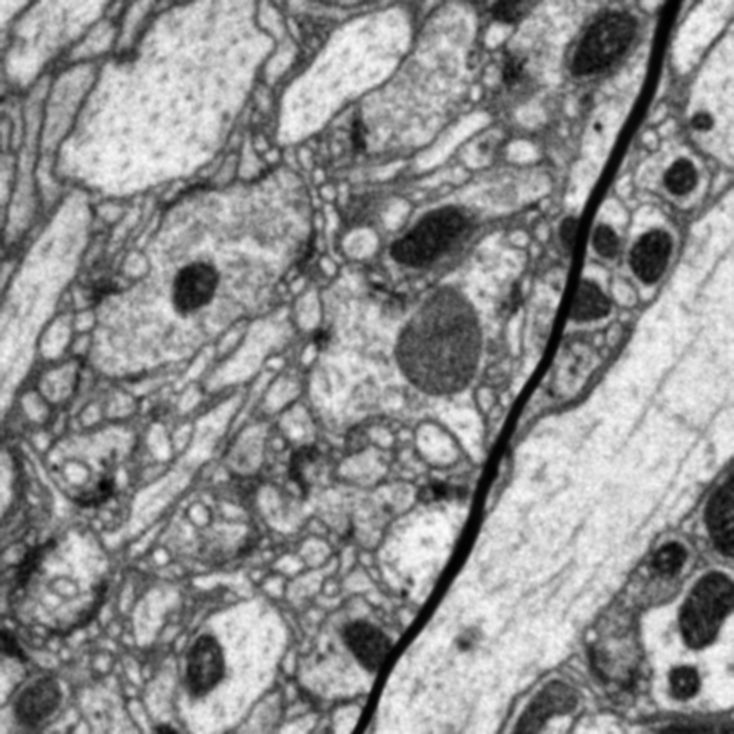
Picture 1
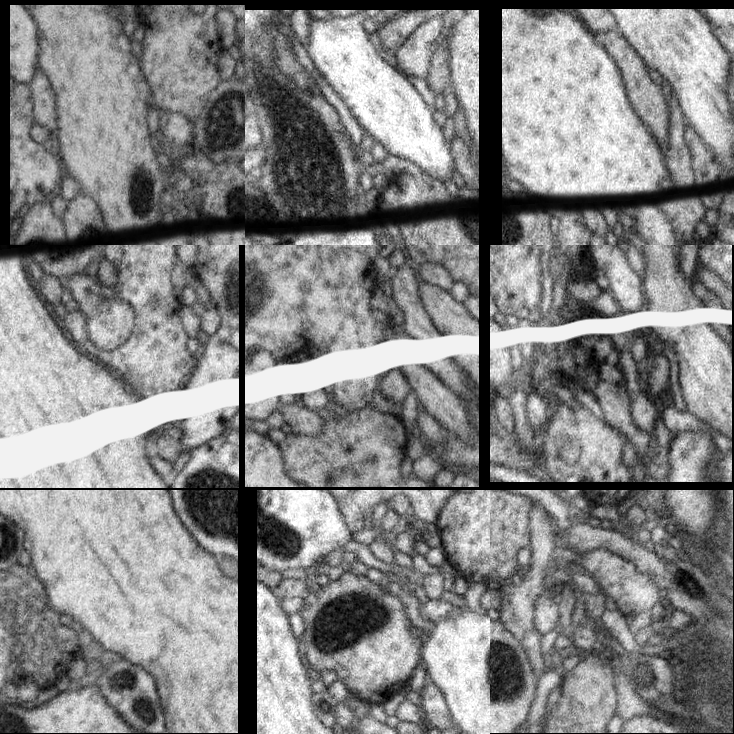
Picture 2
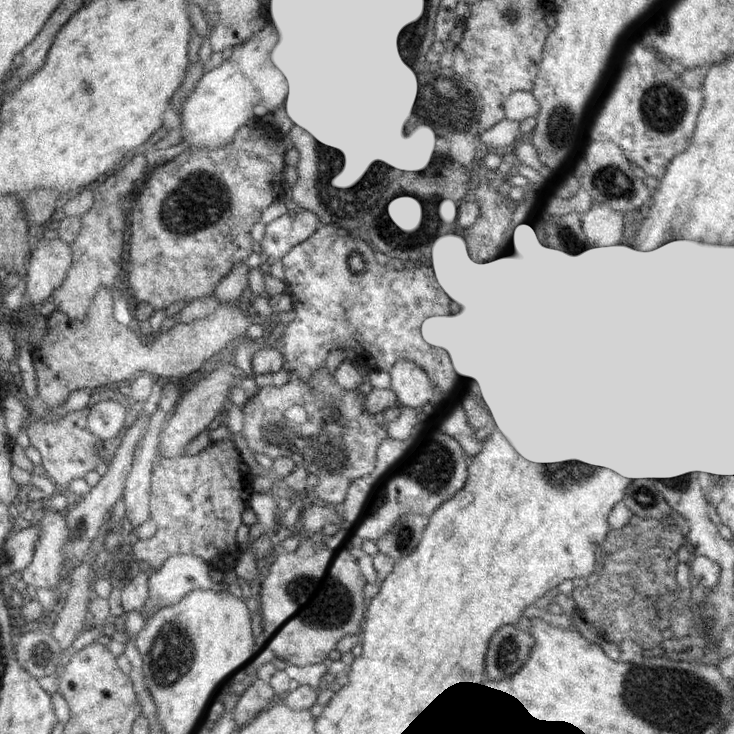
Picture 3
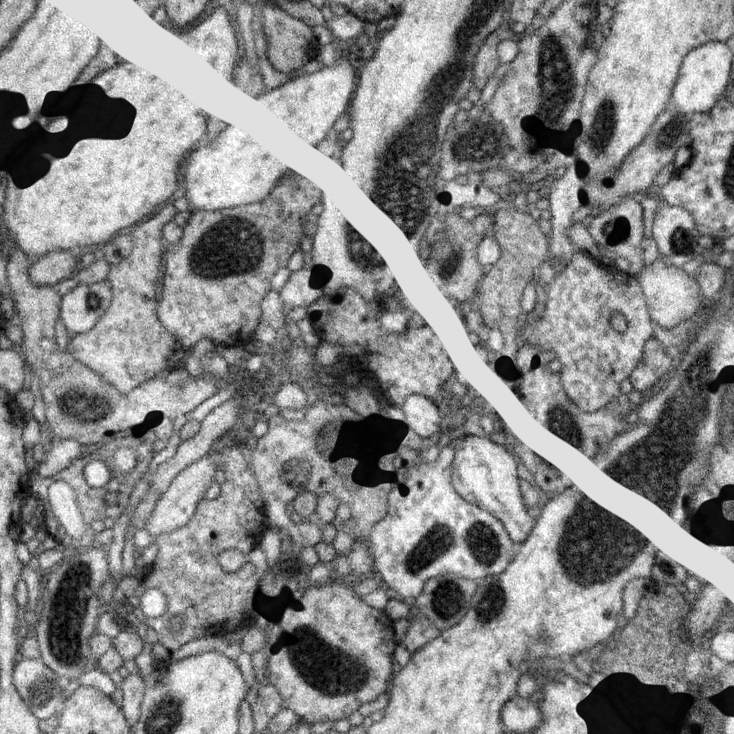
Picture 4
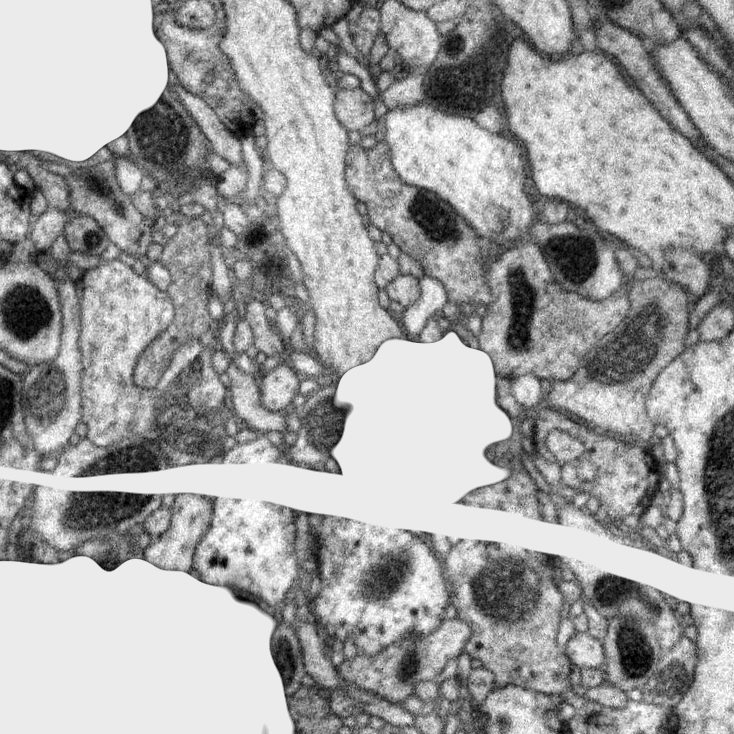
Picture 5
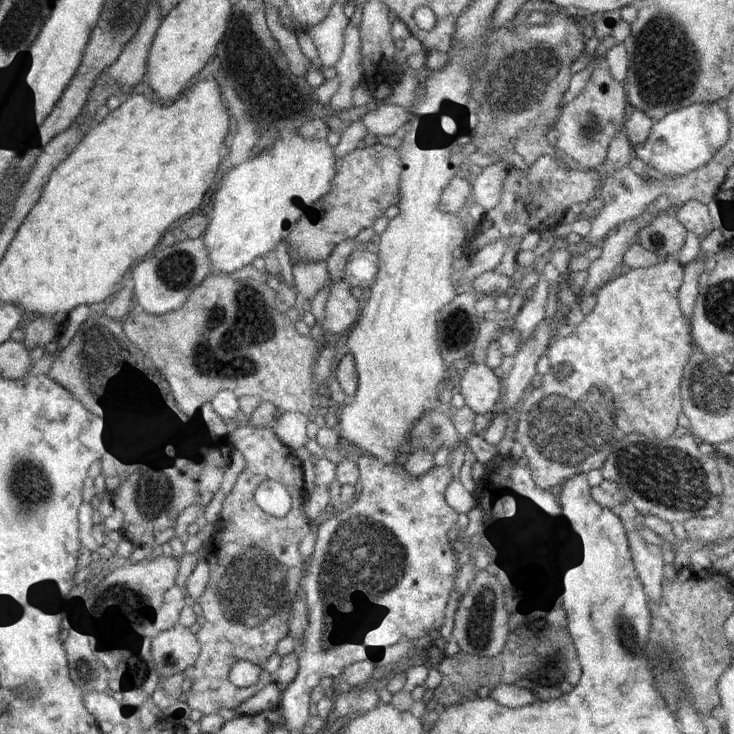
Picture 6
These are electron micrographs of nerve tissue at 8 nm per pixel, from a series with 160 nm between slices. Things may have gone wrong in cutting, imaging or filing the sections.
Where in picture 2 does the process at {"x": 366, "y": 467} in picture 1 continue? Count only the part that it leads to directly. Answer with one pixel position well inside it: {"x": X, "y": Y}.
{"x": 303, "y": 421}

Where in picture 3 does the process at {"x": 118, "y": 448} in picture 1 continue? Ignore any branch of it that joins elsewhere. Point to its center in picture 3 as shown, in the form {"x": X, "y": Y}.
{"x": 67, "y": 447}

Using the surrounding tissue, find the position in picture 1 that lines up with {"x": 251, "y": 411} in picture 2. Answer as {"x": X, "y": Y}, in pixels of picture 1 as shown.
{"x": 442, "y": 449}

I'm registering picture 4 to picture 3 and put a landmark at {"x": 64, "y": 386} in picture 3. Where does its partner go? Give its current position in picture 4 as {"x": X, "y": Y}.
{"x": 75, "y": 432}

